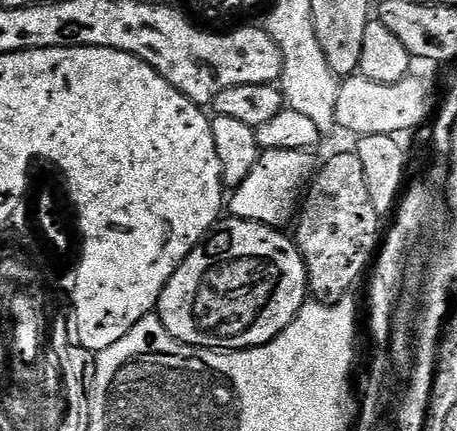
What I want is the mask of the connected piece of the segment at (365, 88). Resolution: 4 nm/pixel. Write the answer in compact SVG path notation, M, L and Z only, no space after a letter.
M354 73L348 77L342 78L340 80L341 88L339 89L339 97L335 100L335 124L338 128L342 127L345 131L350 131L353 137L360 137L363 135L370 135L371 133L387 133L388 135L395 135L398 137L404 136L404 131L413 131L416 127L421 127L430 122L431 116L435 111L435 99L433 103L433 83L429 79L420 79L416 73L410 73L405 76L404 79L395 81L394 83L380 83L379 81L371 81L366 77L366 75L360 73Z

